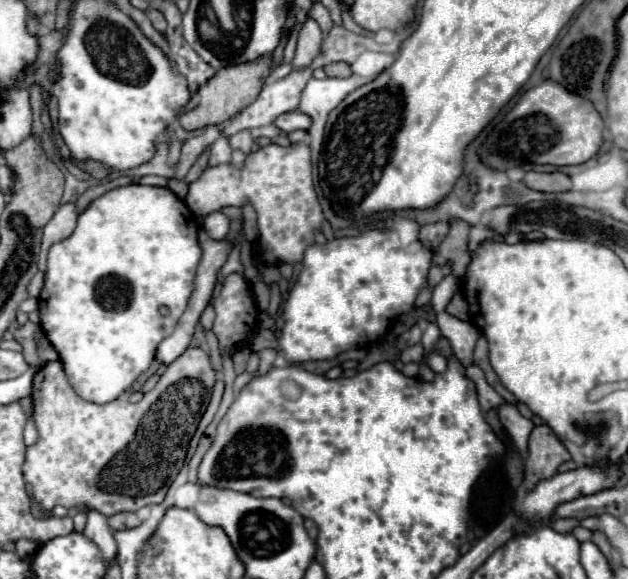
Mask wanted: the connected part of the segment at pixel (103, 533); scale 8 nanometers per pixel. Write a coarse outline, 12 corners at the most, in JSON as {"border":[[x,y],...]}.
{"border":[[87,510],[83,534],[101,548],[107,562],[117,554],[107,516]]}

